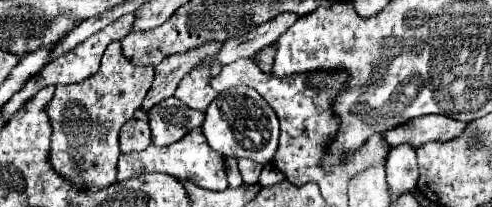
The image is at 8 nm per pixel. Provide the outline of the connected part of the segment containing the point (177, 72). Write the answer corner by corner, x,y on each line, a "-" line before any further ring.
213,42
195,50
189,50
185,54
175,54
163,60
163,64
159,64
159,68
155,68
155,80
153,86
147,94
147,98
143,100
141,108
151,108
155,104
159,104
159,100
165,100
167,96
175,94
175,88
179,84
179,80
183,80
183,76
187,76
187,72
191,68
195,68
195,64
203,58
203,56
215,56
215,52
221,48
221,42

